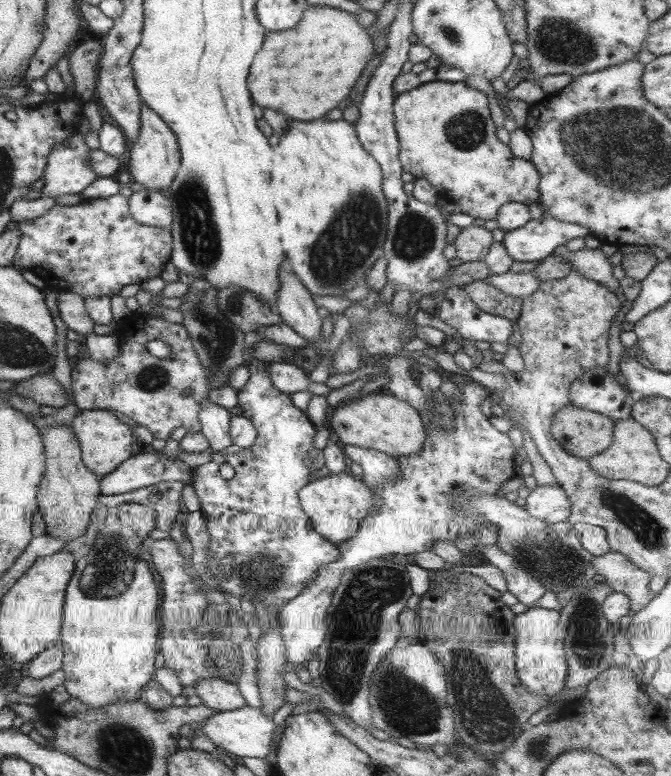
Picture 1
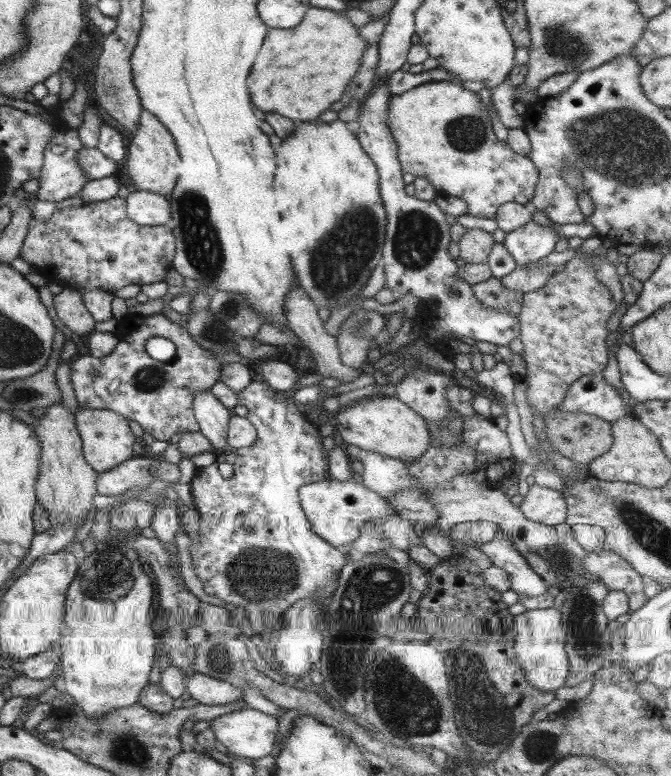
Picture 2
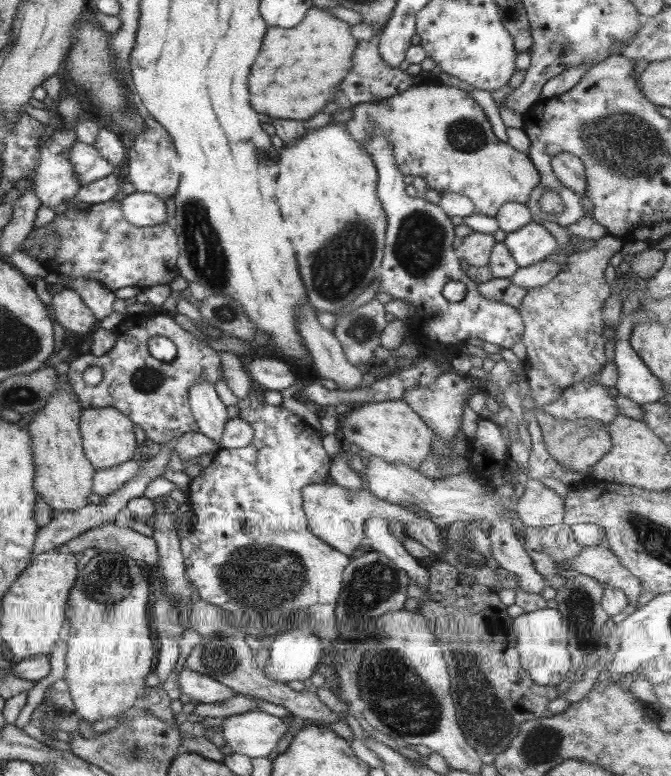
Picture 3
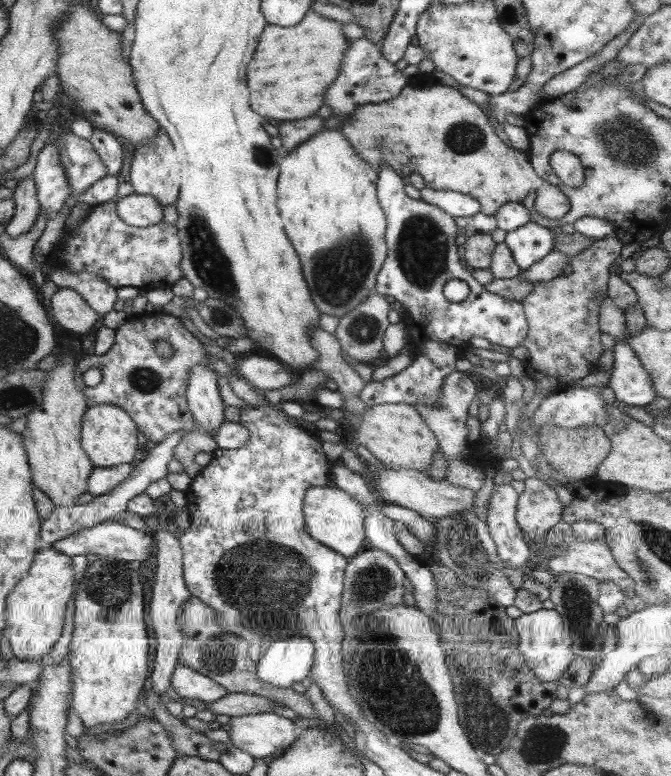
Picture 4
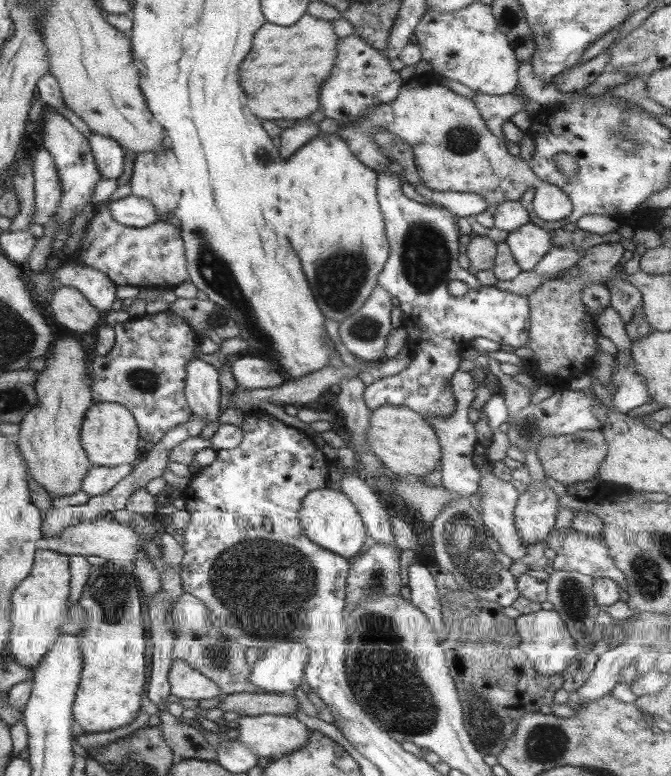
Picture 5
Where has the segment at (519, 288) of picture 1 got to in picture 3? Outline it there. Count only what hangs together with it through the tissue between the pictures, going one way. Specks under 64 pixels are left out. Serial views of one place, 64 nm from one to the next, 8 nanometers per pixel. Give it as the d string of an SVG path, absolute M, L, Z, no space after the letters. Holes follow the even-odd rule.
M546 257L532 265L518 267L517 271L510 276L508 282L511 282L514 286L530 290L548 284L558 272L557 262L554 262L550 257Z

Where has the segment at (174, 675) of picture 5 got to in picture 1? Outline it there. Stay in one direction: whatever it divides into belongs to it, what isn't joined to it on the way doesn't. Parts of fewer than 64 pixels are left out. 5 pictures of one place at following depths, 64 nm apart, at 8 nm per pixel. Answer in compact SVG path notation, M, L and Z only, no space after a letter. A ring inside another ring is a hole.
M218 677L195 682L189 694L199 697L203 705L218 711L236 709L245 705L237 686L224 682Z

